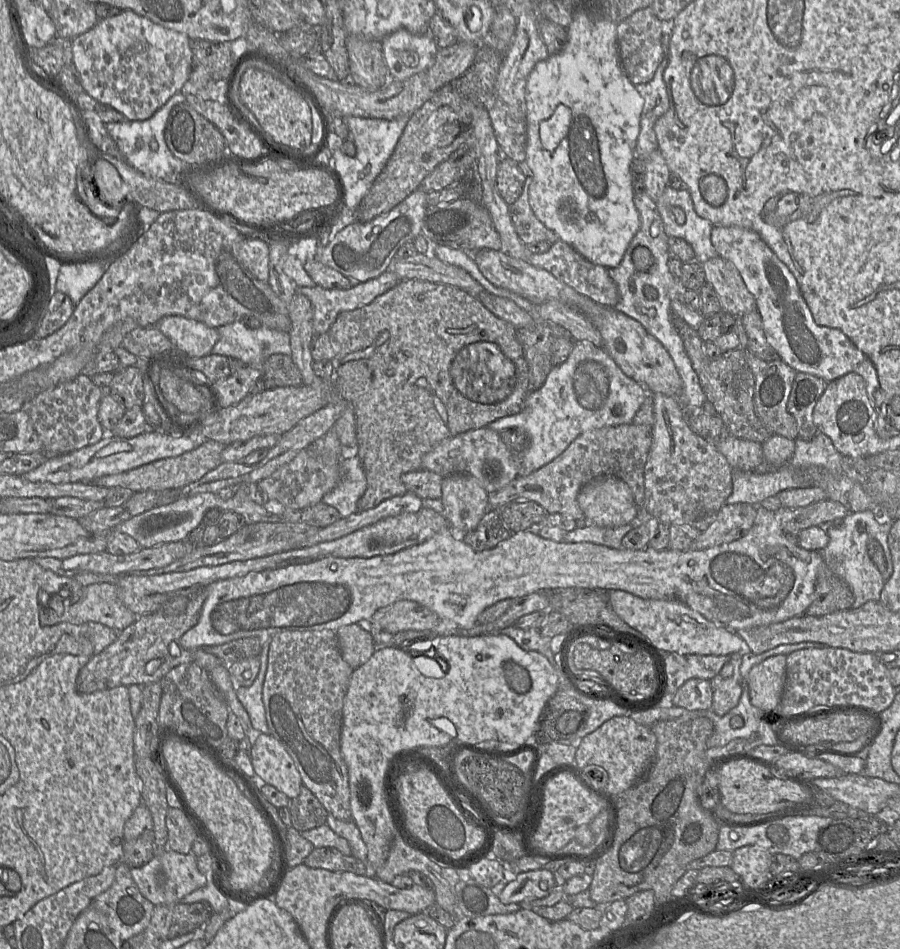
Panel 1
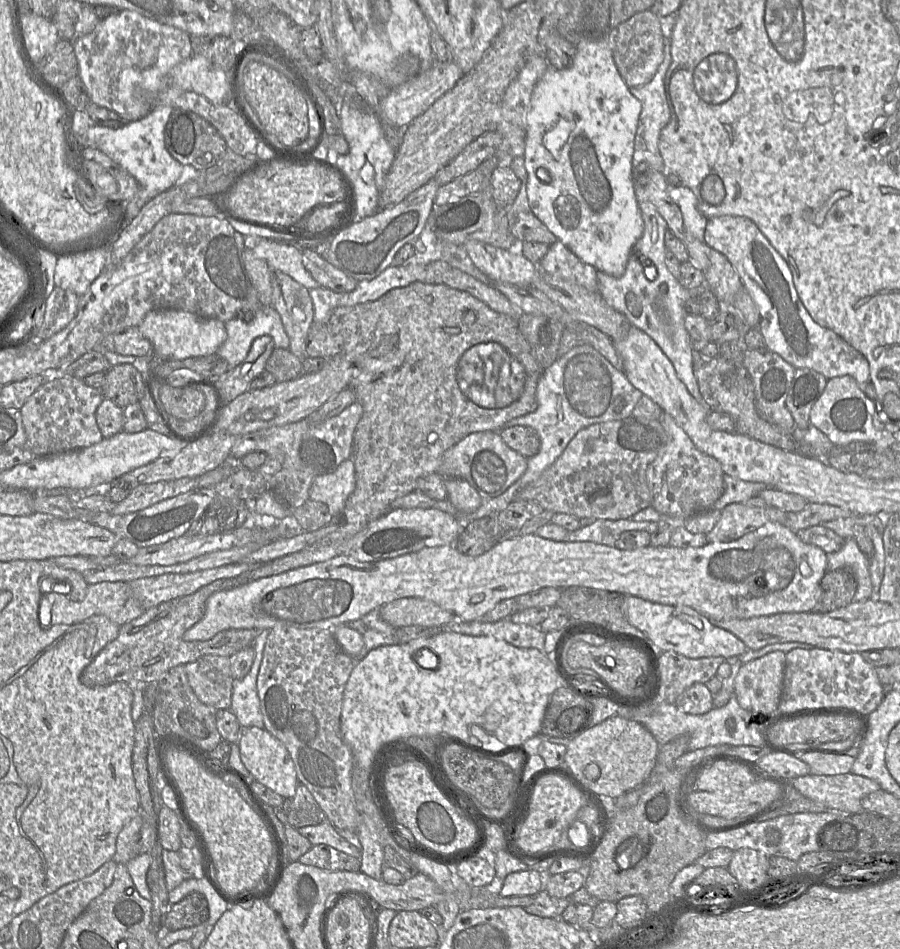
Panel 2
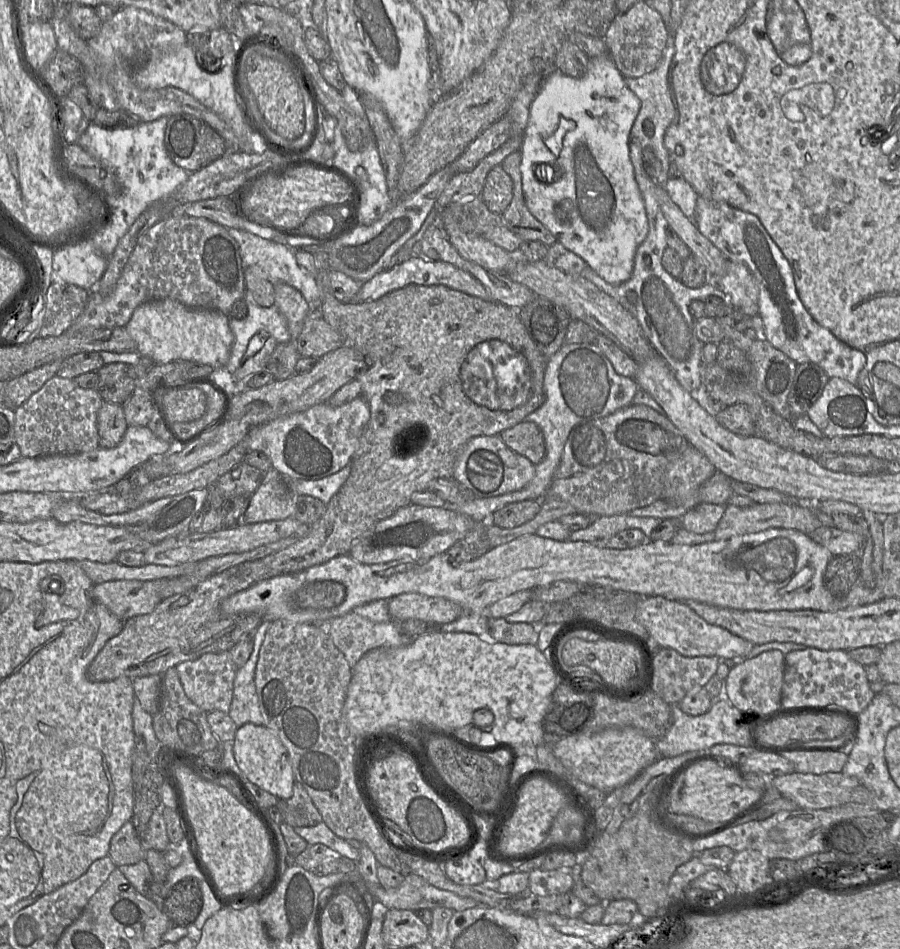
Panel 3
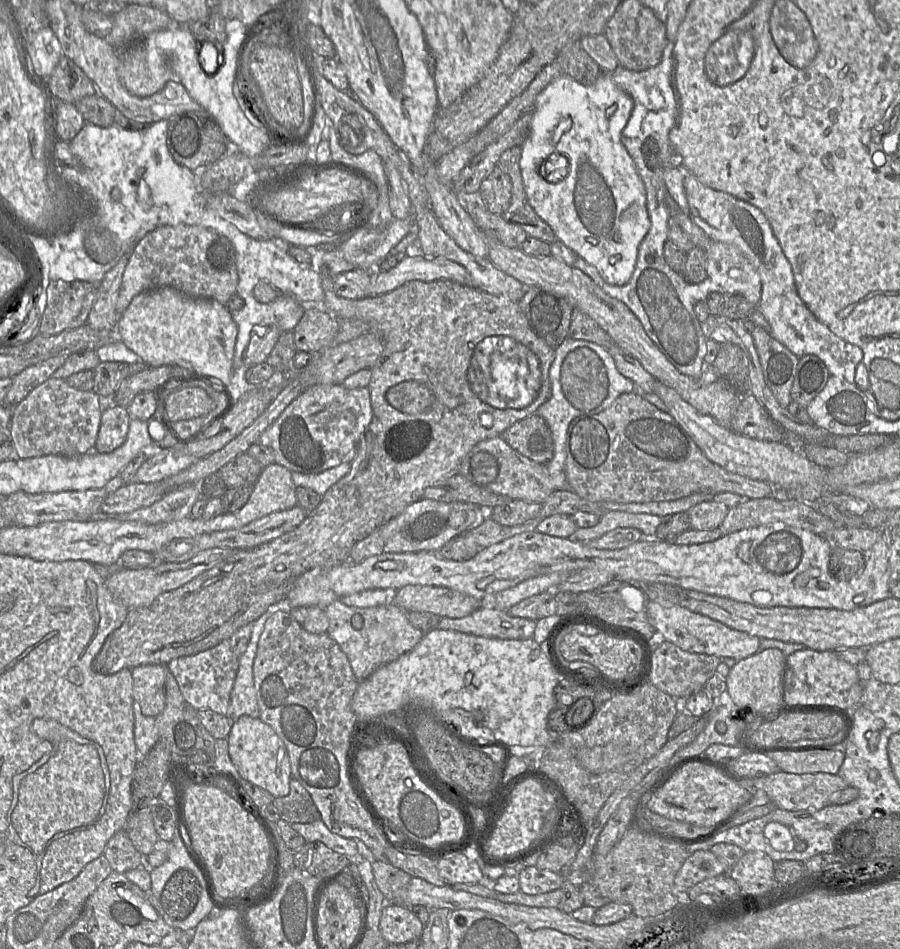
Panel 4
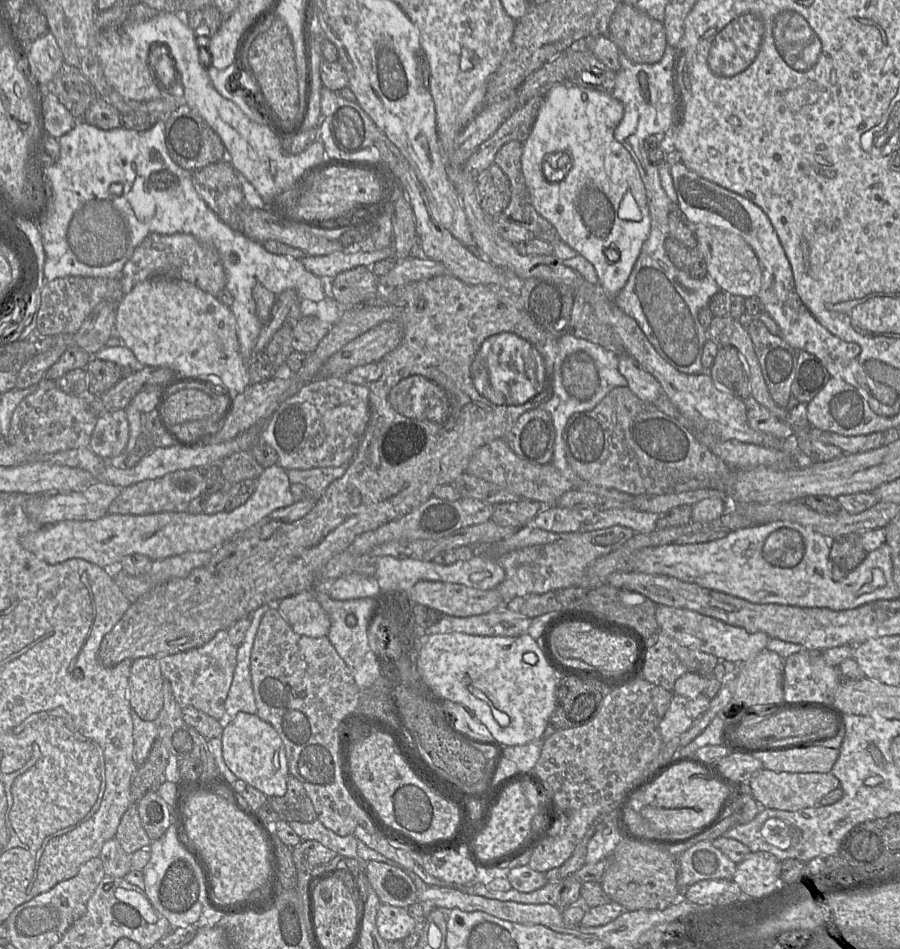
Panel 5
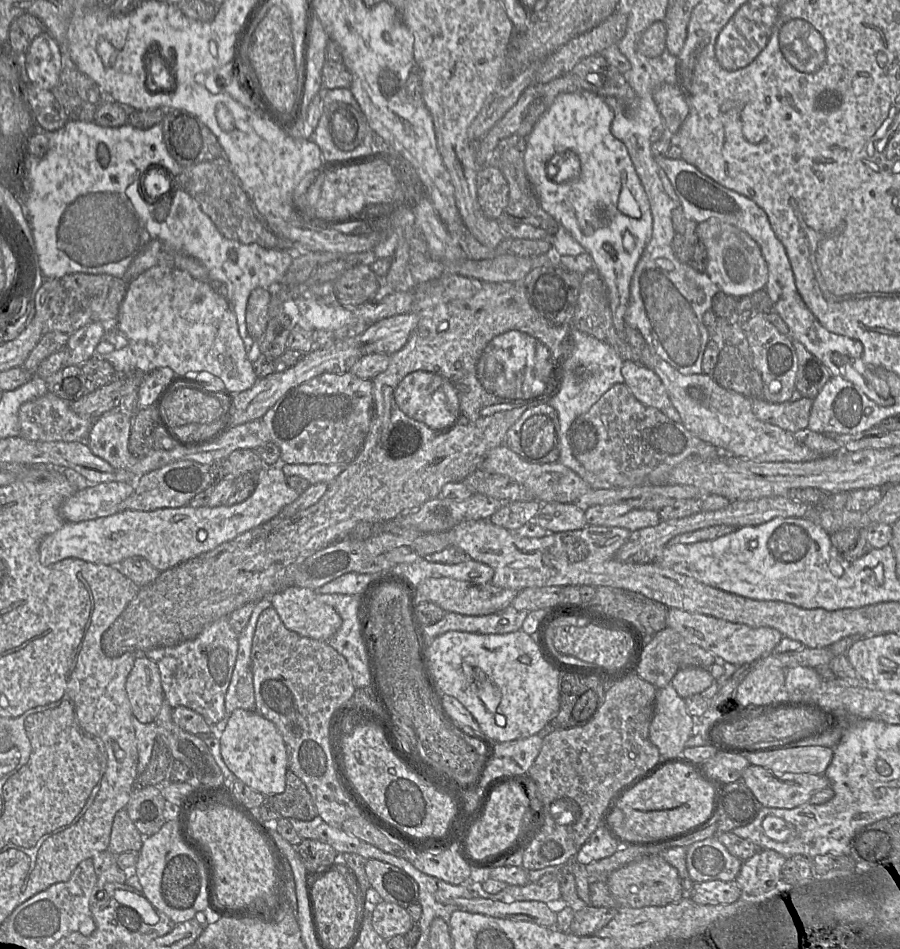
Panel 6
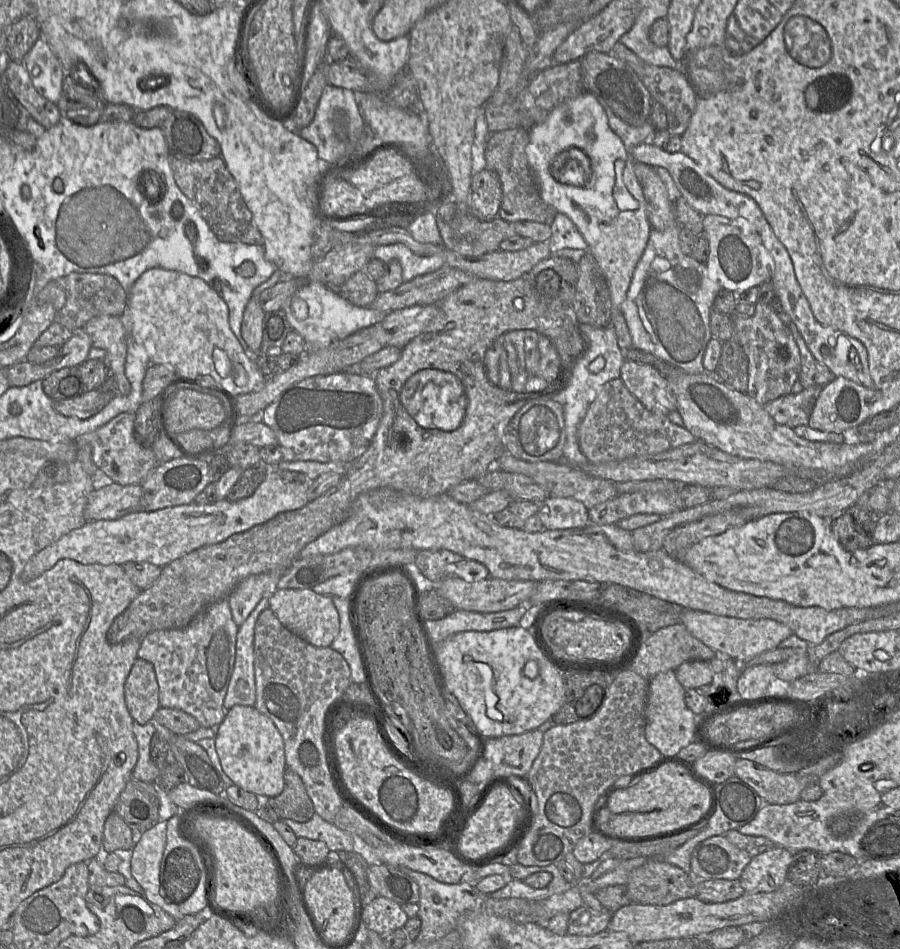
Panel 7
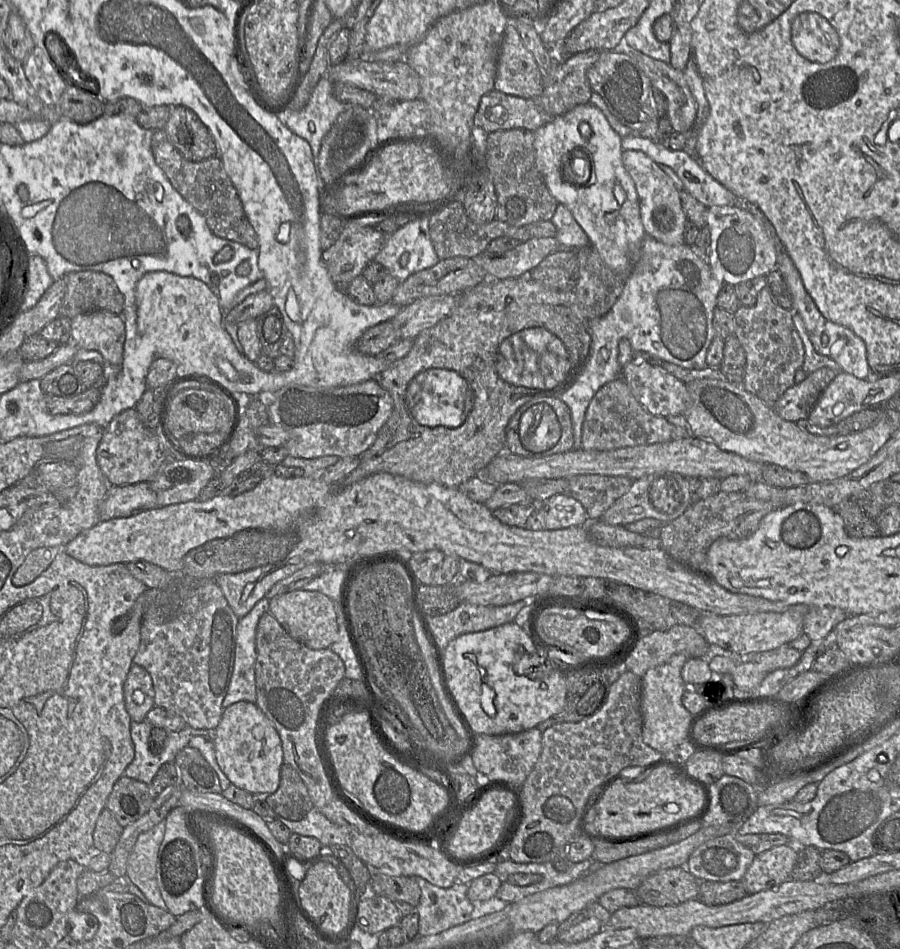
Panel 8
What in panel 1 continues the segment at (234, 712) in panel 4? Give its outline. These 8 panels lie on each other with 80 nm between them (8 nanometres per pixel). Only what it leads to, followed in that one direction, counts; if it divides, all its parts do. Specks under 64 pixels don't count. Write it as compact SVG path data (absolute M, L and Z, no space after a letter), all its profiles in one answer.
M271 636L258 637L262 646L260 658L260 668L255 681L249 687L236 686L236 695L243 707L247 711L251 724L254 729L261 733L269 734L269 728L265 716L263 704L263 684L267 672L268 652L270 647Z

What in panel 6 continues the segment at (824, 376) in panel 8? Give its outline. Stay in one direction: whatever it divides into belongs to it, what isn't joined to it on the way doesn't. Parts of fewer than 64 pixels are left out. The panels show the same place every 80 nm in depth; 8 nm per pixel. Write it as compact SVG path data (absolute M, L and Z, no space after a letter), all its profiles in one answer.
M802 397L797 401L769 403L761 398L752 398L752 410L761 421L796 433L808 428L813 400Z

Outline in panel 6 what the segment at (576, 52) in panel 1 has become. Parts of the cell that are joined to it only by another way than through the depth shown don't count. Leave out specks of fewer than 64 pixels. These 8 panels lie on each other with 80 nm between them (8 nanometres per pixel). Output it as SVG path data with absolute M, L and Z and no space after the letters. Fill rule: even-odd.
M579 90L573 93L563 93L557 96L553 104L550 108L541 116L533 130L526 138L526 151L524 154L524 163L526 173L528 178L533 186L533 189L538 197L541 207L552 217L556 219L560 226L564 227L573 237L574 239L581 244L585 251L588 252L595 263L595 270L600 274L602 279L604 280L609 294L610 308L613 318L613 324L619 335L623 335L624 331L627 327L627 323L625 320L625 313L627 310L627 306L630 299L630 285L631 280L636 269L636 266L652 237L652 229L653 229L653 217L651 214L651 207L648 200L648 197L645 193L645 190L641 184L639 176L636 172L634 164L629 155L628 149L623 142L618 140L611 132L611 125L614 119L614 112L605 102L604 98L586 90ZM568 152L574 152L580 160L581 163L581 171L580 175L576 180L571 180L566 183L556 183L552 179L550 179L547 175L547 165L550 160L558 154L568 154Z

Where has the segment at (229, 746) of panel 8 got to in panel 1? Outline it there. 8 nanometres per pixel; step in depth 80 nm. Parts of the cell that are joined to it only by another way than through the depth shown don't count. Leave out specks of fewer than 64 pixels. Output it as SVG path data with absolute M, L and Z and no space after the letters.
M261 733L250 750L250 759L257 776L256 782L265 782L287 795L298 797L302 779L291 756L283 745L270 734Z

